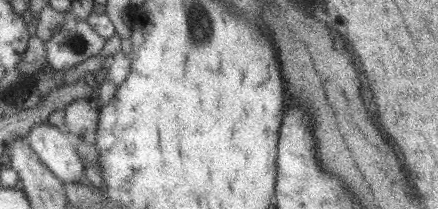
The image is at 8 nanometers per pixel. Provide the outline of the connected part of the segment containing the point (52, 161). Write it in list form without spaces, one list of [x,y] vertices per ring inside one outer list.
[[[46,121],[34,127],[27,137],[31,149],[54,176],[66,184],[80,184],[85,167],[64,128]]]

